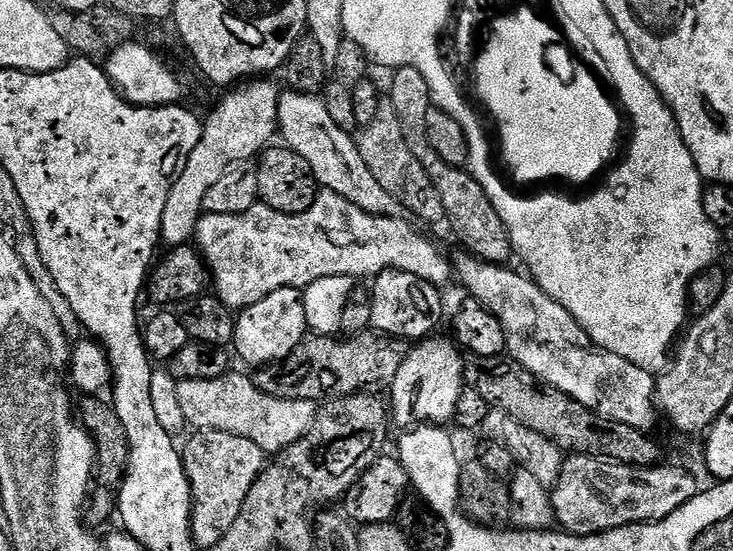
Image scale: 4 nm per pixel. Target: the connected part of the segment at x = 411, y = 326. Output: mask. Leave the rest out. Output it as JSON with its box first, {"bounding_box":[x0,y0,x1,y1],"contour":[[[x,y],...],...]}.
{"bounding_box":[370,268,444,342],"contour":[[[388,268],[380,272],[371,281],[370,295],[372,297],[372,323],[371,327],[377,333],[385,336],[394,336],[397,340],[406,340],[409,342],[419,342],[425,338],[431,337],[432,332],[440,324],[440,319],[444,316],[444,300],[440,297],[441,289],[435,284],[426,282],[409,272],[394,270]]]}

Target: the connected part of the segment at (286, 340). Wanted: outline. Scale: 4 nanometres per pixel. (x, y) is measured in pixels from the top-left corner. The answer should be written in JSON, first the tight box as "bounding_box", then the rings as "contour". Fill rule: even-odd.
{"bounding_box":[234,287,309,366],"contour":[[[283,287],[274,294],[243,309],[236,319],[234,349],[251,366],[276,364],[284,360],[309,335],[304,293],[294,287]]]}

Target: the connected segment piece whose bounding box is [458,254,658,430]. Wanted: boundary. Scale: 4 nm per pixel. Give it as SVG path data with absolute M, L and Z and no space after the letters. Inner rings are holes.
M472 254L465 257L458 264L458 280L460 276L471 299L502 322L506 352L515 363L530 370L543 384L554 386L562 390L562 394L582 402L586 410L610 418L610 422L652 430L658 417L657 377L653 373L634 366L634 362L626 362L626 358L618 358L618 354L610 354L610 350L597 348L570 310L543 292L531 275L515 272L512 266L483 263Z

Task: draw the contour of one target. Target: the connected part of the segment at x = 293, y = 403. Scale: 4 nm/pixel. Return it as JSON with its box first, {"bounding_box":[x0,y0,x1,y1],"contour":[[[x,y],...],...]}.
{"bounding_box":[178,374,318,454],"contour":[[[227,374],[213,380],[181,380],[178,383],[178,402],[182,402],[182,414],[185,425],[196,430],[209,432],[225,432],[238,434],[242,438],[250,438],[257,446],[262,446],[266,454],[279,454],[287,450],[294,442],[298,442],[310,430],[318,411],[315,400],[287,400],[266,394],[256,387],[256,381],[251,375],[234,376]]]}

